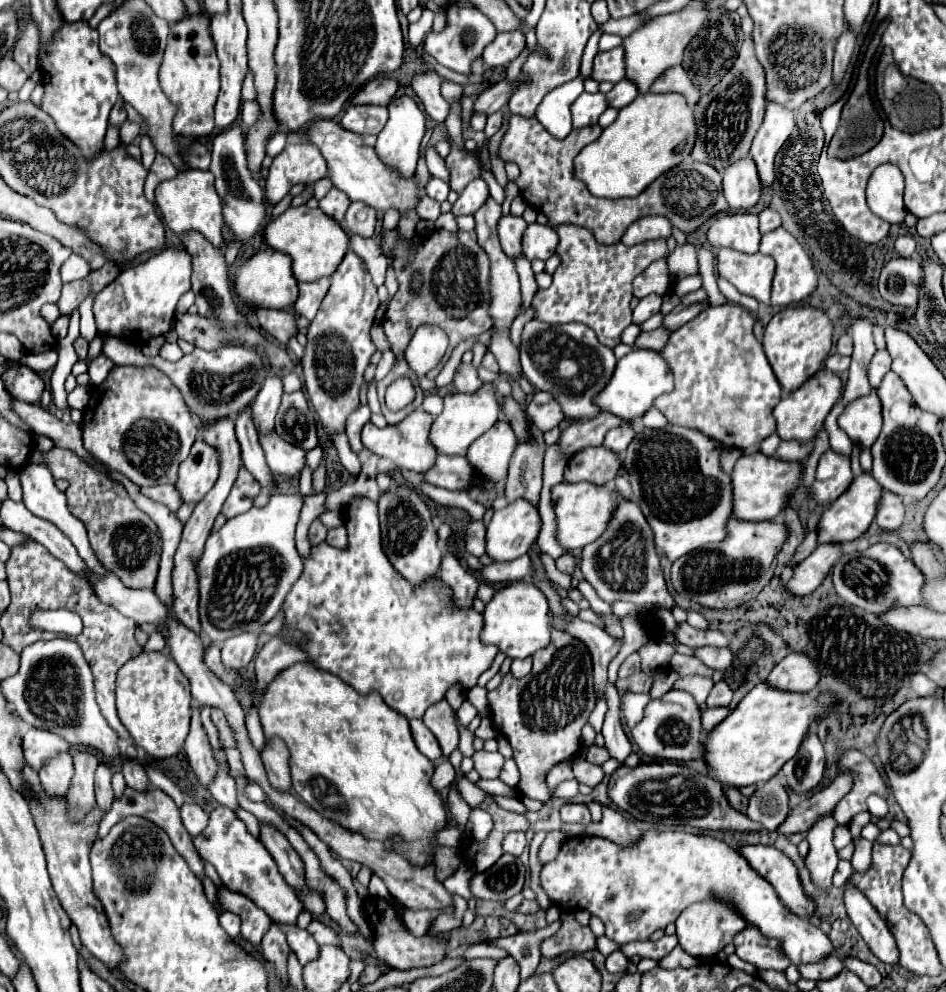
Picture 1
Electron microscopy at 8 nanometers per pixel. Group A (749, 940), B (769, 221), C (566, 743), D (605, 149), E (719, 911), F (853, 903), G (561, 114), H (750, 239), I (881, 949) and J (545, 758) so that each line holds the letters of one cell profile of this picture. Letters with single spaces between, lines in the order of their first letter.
A
B
C J
D
E
F I
G
H

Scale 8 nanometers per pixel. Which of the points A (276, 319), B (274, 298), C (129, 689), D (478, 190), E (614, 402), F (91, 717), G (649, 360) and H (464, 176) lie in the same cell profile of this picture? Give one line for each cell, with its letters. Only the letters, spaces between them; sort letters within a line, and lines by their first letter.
A
B
C
D
E G
F
H

